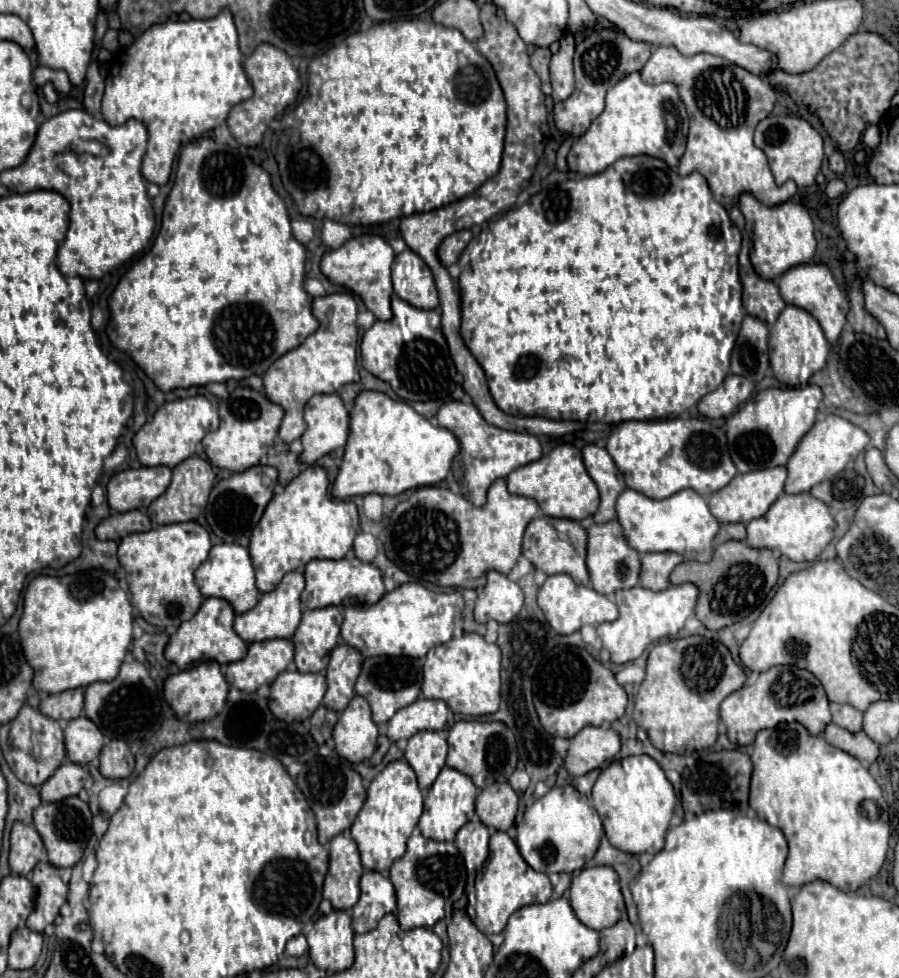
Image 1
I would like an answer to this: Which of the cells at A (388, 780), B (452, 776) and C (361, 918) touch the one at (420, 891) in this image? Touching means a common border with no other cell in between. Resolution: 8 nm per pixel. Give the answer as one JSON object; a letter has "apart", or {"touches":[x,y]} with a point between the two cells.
{"A":{"touches":[405,850]},"B":{"touches":[432,839]},"C":{"touches":[394,891]}}

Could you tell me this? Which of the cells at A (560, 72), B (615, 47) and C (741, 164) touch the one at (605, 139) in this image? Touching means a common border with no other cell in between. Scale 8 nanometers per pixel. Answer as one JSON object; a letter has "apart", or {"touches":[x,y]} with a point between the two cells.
{"A":"apart","B":{"touches":[604,101]},"C":{"touches":[683,105]}}

